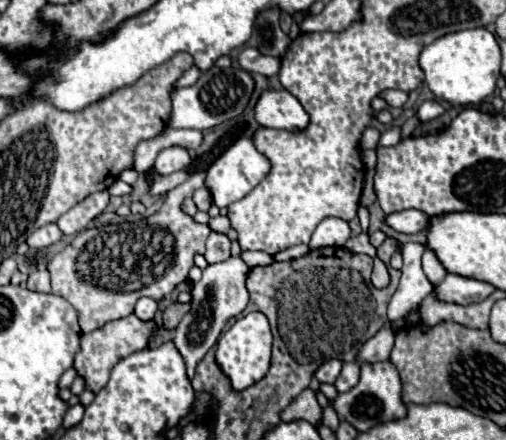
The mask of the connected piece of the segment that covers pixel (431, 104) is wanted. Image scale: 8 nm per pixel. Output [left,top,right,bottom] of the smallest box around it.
[418,100,444,122]

